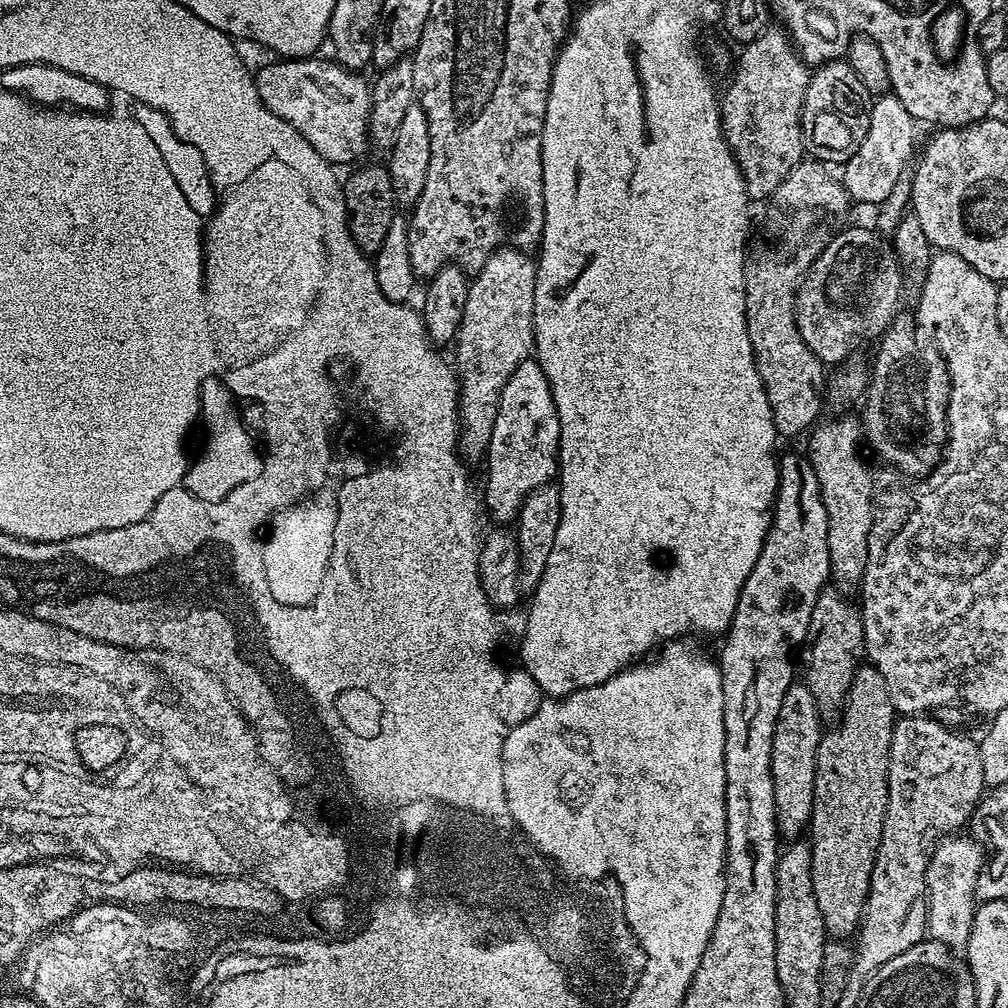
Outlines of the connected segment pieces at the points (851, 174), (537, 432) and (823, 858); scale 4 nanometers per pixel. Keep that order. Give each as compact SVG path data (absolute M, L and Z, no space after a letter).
M877 95L870 104L870 126L866 130L862 146L858 146L858 150L843 161L844 189L850 194L856 192L887 194L890 190L894 190L898 178L905 173L904 167L907 166L908 159L909 164L913 159L912 147L916 144L916 127L917 121L895 95Z
M529 358L514 369L506 386L502 390L502 398L498 406L498 418L494 422L494 430L490 438L490 446L486 453L488 464L488 485L482 488L482 500L492 511L492 516L500 526L508 526L520 515L524 499L536 488L541 488L557 475L558 457L560 454L560 423L558 410L554 406L554 398L550 390L550 382L546 382L546 374L542 374L542 366L534 358Z
M860 666L856 669L856 674L852 682L852 688L848 692L848 700L844 704L844 711L835 725L833 732L825 731L820 738L820 745L816 751L816 777L814 778L814 802L812 817L810 821L810 845L812 850L812 876L814 895L818 900L818 907L825 920L825 930L832 938L848 938L859 929L860 918L864 915L864 903L870 890L870 878L874 870L874 862L878 854L878 846L882 842L882 822L886 818L886 802L888 801L888 763L890 762L890 742L892 741L892 731L896 725L898 713L892 706L892 699L888 693L886 682L882 674L871 666Z

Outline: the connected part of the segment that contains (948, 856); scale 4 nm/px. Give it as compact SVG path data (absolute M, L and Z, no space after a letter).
M962 837L949 838L936 848L926 878L929 937L953 950L962 950L968 945L973 914L978 907L979 879L986 864L983 847L975 839Z

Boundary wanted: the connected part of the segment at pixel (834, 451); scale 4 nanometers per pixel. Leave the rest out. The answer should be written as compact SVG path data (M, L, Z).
M855 415L826 420L811 429L812 441L808 444L806 455L812 461L812 469L820 483L822 502L826 506L826 542L830 550L831 583L839 592L859 593L864 583L864 535L867 535L872 509L872 473L869 465L864 465L864 460L860 457L861 421Z

